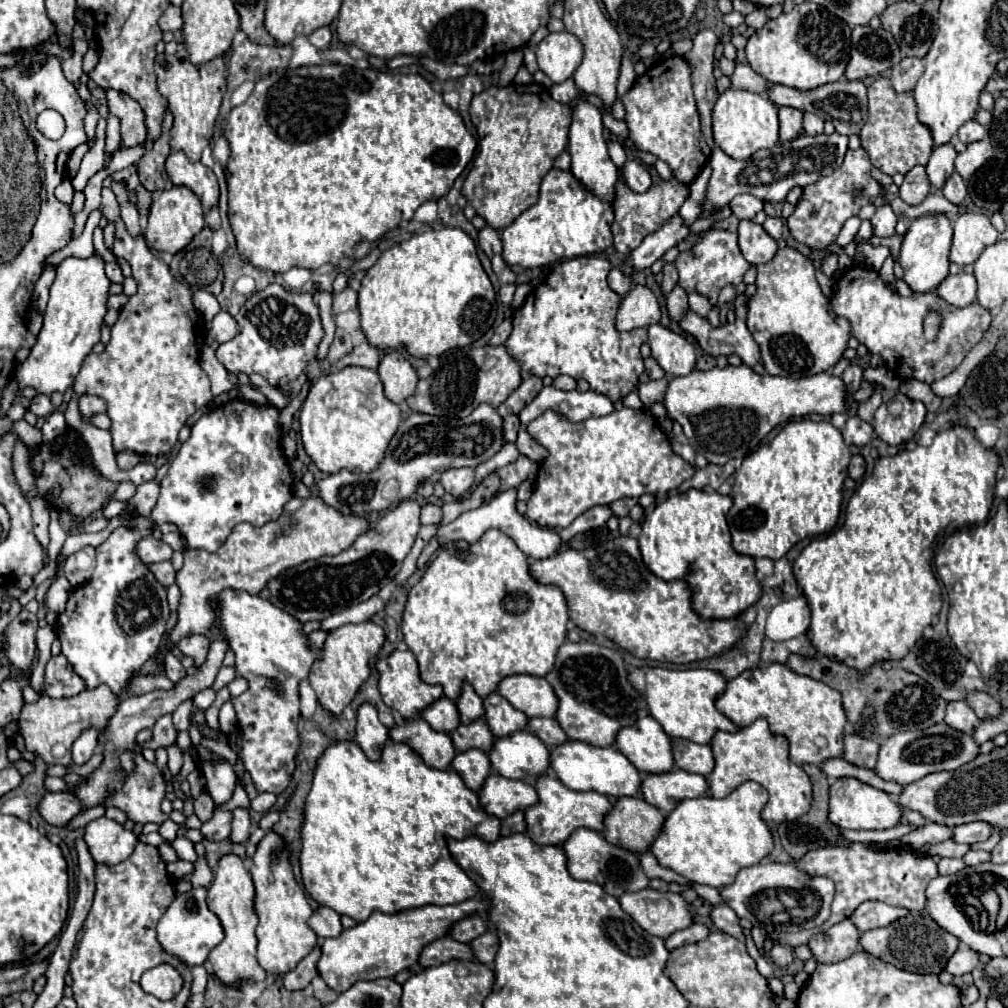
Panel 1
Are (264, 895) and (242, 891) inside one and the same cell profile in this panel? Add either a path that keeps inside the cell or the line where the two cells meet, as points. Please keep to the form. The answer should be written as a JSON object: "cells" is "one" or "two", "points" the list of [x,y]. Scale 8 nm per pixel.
{"cells":"two","points":[[248,866],[255,887],[255,912],[258,916],[258,924],[256,927],[256,957],[258,958],[259,964],[268,973]]}

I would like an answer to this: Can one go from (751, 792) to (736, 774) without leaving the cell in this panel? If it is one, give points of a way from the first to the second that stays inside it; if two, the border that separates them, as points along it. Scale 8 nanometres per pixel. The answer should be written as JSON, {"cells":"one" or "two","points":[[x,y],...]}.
{"cells":"two","points":[[728,795],[745,782],[757,782],[757,784],[768,790],[768,802],[764,808]]}

